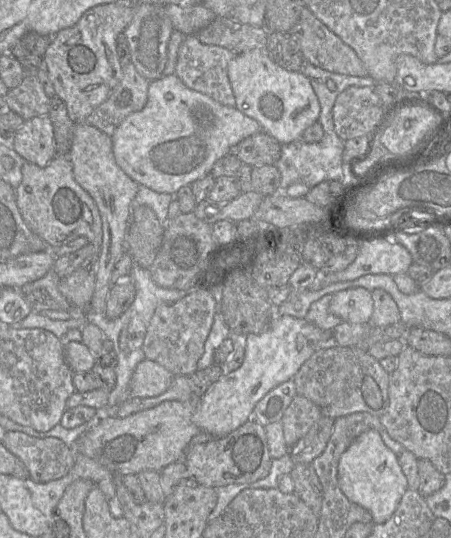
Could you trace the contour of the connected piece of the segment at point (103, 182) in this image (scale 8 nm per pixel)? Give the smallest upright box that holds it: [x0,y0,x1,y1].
[67,122,139,314]

